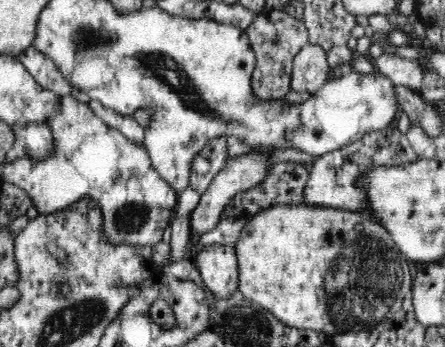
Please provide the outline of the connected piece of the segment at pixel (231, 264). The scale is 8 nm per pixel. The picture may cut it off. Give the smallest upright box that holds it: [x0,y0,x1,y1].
[193,246,239,299]

